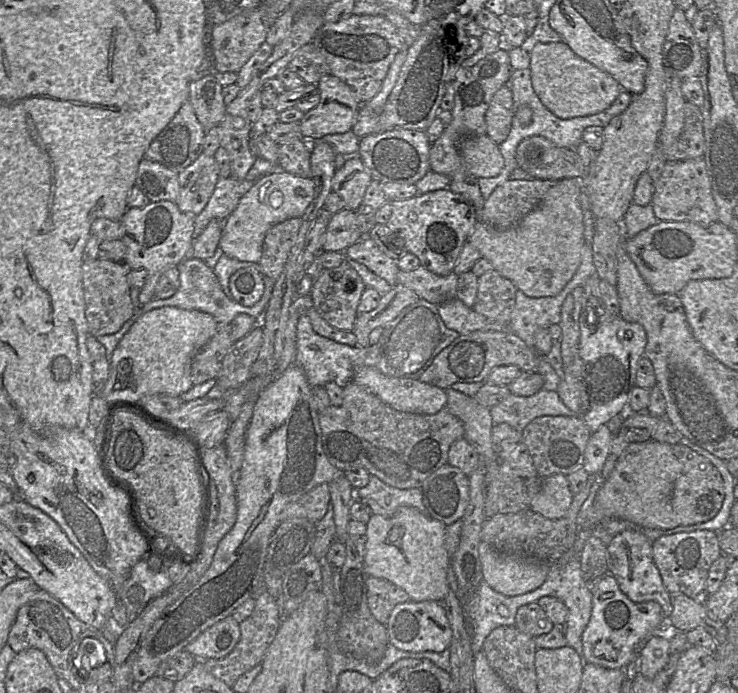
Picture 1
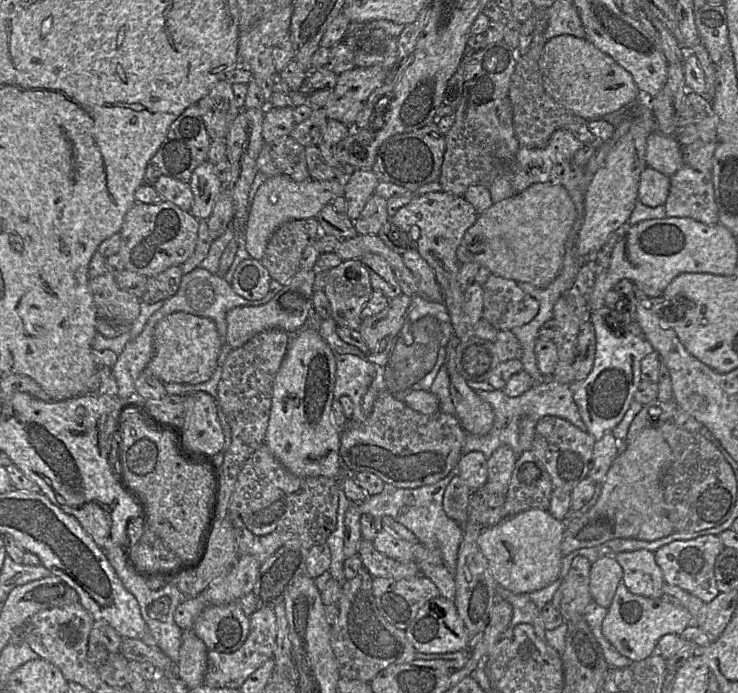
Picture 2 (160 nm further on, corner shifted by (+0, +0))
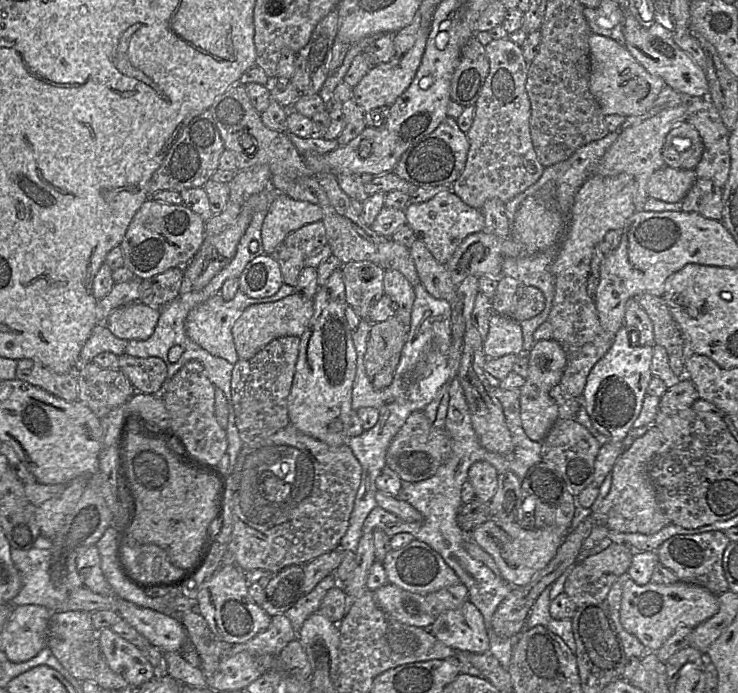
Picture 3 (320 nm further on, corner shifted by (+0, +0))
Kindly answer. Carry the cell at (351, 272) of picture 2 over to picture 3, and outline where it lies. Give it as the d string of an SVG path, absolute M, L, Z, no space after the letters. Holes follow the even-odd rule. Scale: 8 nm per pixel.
M351 261L341 265L345 284L346 303L361 319L367 319L368 313L384 294L383 278L385 270L370 261Z

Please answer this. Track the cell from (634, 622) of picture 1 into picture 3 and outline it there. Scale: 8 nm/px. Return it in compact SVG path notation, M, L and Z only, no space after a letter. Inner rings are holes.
M628 576L623 579L619 621L623 629L637 637L650 652L655 653L678 627L695 628L718 610L718 596L699 585L681 581L671 585L652 581L638 585Z

